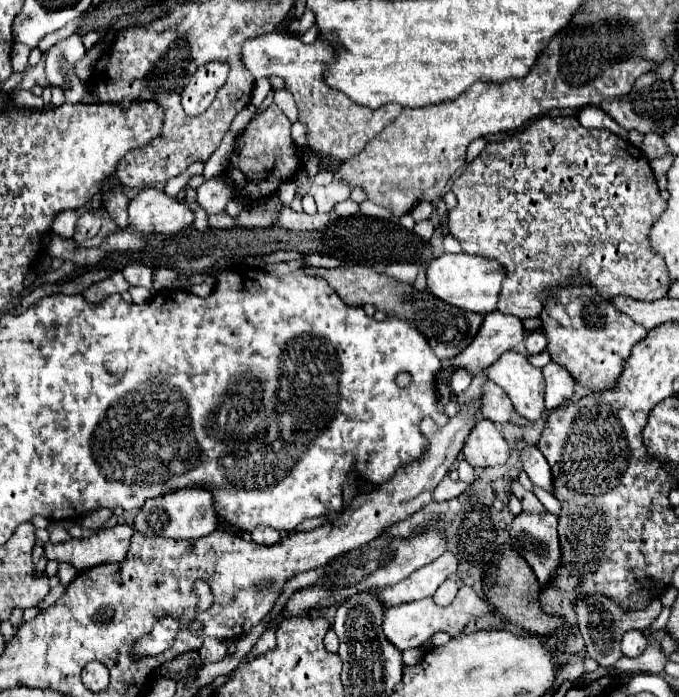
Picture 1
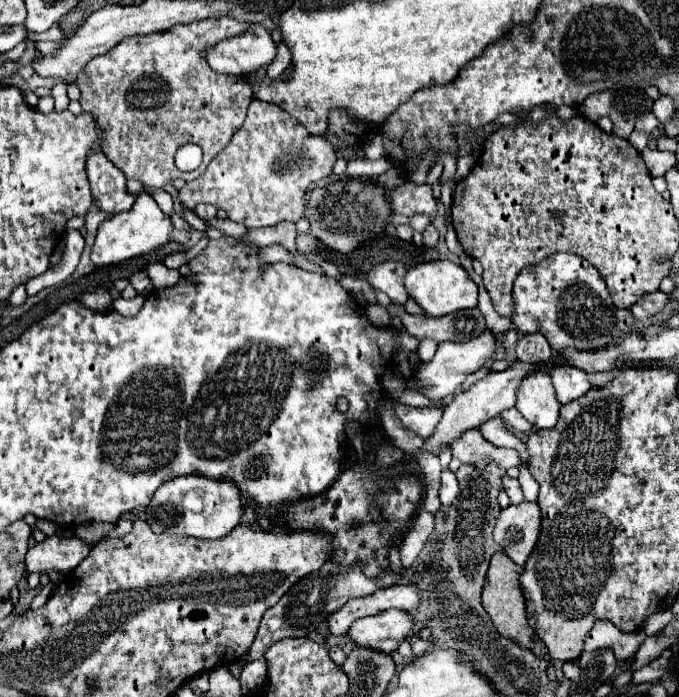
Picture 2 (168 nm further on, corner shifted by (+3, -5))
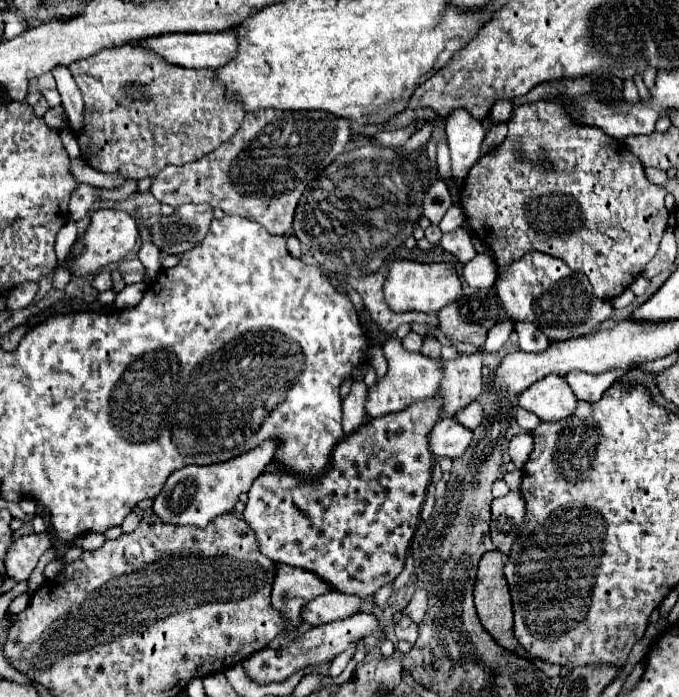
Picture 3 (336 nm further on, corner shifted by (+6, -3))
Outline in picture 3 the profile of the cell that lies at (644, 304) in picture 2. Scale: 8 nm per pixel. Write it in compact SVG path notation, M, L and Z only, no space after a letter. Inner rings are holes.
M626 289L620 297L616 297L616 301L612 301L612 305L614 305L616 309L628 309L634 301L636 301L636 295L634 295L630 289Z

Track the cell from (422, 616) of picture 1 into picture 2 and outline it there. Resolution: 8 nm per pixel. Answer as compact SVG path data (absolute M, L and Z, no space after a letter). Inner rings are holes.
M383 611L367 619L357 619L347 629L351 643L361 647L371 647L381 653L393 653L403 639L413 631L413 619L405 611Z

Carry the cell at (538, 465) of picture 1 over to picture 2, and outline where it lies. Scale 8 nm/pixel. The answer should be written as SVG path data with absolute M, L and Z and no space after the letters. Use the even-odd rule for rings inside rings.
M495 417L495 419L487 419L485 423L479 425L479 431L483 433L483 437L493 443L495 447L509 447L509 449L515 449L519 451L521 459L523 459L523 465L529 465L529 453L527 453L527 445L523 441L519 441L515 435L511 435L507 429L505 429L505 423L501 421L501 417Z

